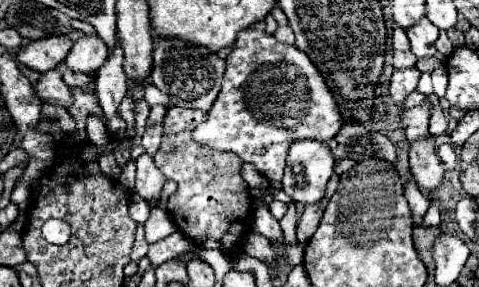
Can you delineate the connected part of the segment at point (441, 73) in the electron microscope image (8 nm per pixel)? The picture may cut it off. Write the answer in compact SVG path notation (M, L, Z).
M437 67L437 69L431 73L431 77L433 77L435 95L437 95L437 97L443 97L448 87L448 73L445 67Z

